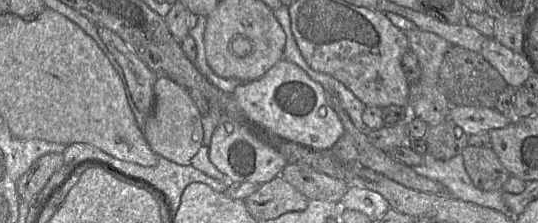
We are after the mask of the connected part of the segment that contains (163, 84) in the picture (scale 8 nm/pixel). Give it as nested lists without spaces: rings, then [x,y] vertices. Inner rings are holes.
[[[158,77],[154,84],[154,107],[145,122],[145,138],[160,157],[179,165],[190,165],[203,145],[202,115],[188,91],[166,77]]]

